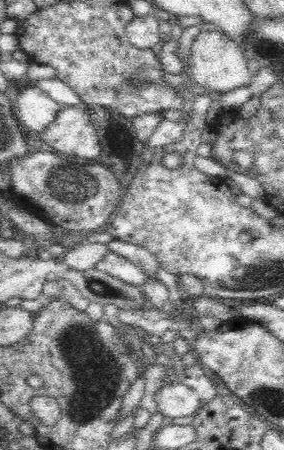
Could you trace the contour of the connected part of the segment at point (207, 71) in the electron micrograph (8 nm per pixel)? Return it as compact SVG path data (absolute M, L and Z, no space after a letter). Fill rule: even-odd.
M220 29L204 31L198 34L196 40L192 43L188 71L190 71L195 85L202 85L209 90L225 94L250 83L253 76L248 70L247 61L248 59L240 50L239 45Z

